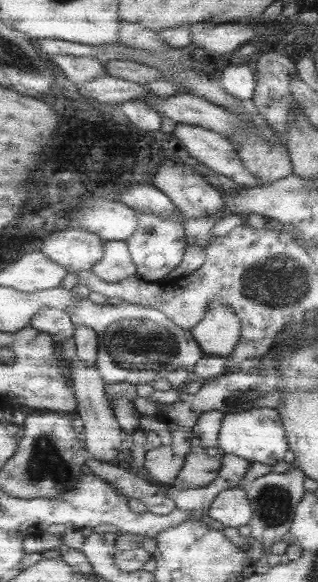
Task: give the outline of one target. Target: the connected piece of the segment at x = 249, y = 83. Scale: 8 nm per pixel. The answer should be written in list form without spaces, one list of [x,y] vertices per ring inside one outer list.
[[[231,65],[225,68],[221,84],[236,98],[253,99],[257,91],[257,74],[251,66]]]

